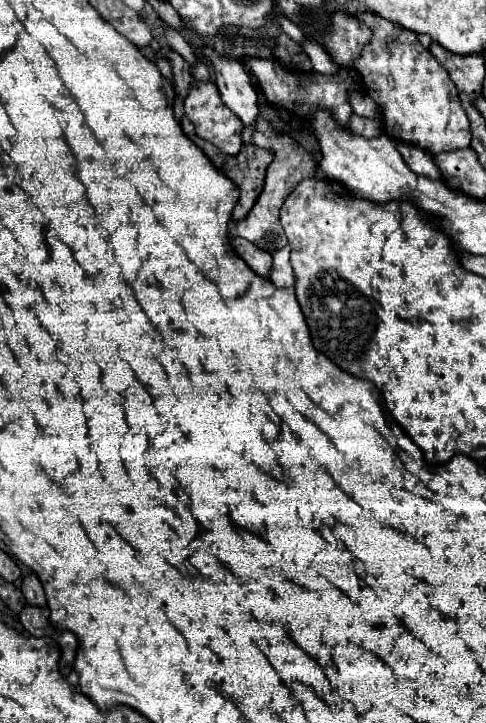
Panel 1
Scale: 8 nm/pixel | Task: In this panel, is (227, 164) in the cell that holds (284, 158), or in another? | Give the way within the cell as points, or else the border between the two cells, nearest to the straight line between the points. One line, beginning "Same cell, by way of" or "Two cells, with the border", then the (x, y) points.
Two cells, with the border (233, 222), (242, 220), (255, 205), (259, 194), (263, 191), (267, 168), (275, 157), (272, 149), (244, 143)

